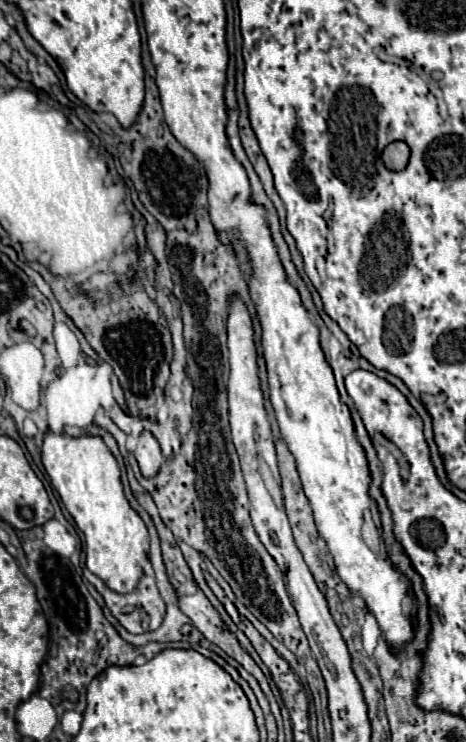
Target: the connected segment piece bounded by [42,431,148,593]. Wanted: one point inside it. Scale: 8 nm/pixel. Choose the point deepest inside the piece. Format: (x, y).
(84, 472)

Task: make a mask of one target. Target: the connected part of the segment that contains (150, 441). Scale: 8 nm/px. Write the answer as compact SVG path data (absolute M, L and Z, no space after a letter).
M146 431L138 437L138 447L134 451L134 457L136 457L136 461L140 465L140 471L146 479L154 477L164 463L158 441L152 437L152 433L146 433Z

